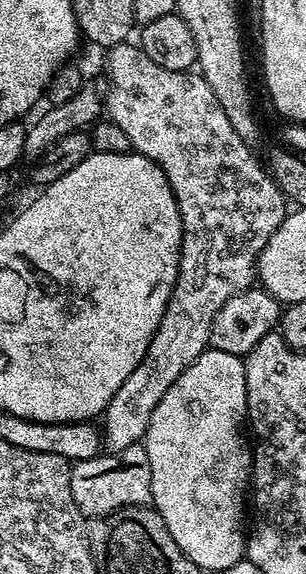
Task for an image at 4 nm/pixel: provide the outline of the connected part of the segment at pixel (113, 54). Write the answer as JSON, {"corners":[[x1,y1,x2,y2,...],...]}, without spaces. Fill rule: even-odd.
{"corners":[[130,43,113,44,111,48,105,49,106,90,104,89,104,112,113,124,120,126,120,130,124,130,124,134,128,134,128,142,131,149,139,152,144,158,148,158,161,170,164,178,168,178,168,186,172,190,180,210,182,253,178,263,178,277,174,283,174,289,170,292,168,306,160,318,160,326,156,330,156,334,152,338,144,358,140,358,136,370,132,370,132,374,128,374,128,378,124,378,124,386,120,386,120,390,116,390,116,394,112,394,112,402,108,402,106,407,104,419,101,421,103,424,100,424,102,442,106,452,128,450,128,446,139,443,145,437,148,430,148,422,152,418,152,410,156,410,156,406,162,401,164,394,168,394,168,386,172,386,172,382,176,382,176,378,180,378,180,374,184,374,184,370,188,370,188,366,192,362,196,362,196,358,200,358,200,354,206,351,210,343,210,326,212,318,216,316,216,310,220,310,220,306,224,306,224,302,228,302,228,298,232,298,232,294,240,294,255,283,258,256,264,250,268,238,272,234,276,234,276,230,282,225,284,218,288,215,288,201,282,195,281,190,278,189,278,184,274,177,264,167,263,161,261,164,254,157,255,149,251,145,245,144,240,138,240,134,236,134,236,130,232,130,232,122,228,122,228,114,224,114,224,110,220,110,220,102,216,102,216,94,212,94,212,86,208,86,208,82,204,77,194,70,188,72,164,70,164,66,156,66,156,62,152,62,152,58,148,58,148,54,144,54,137,43]]}

